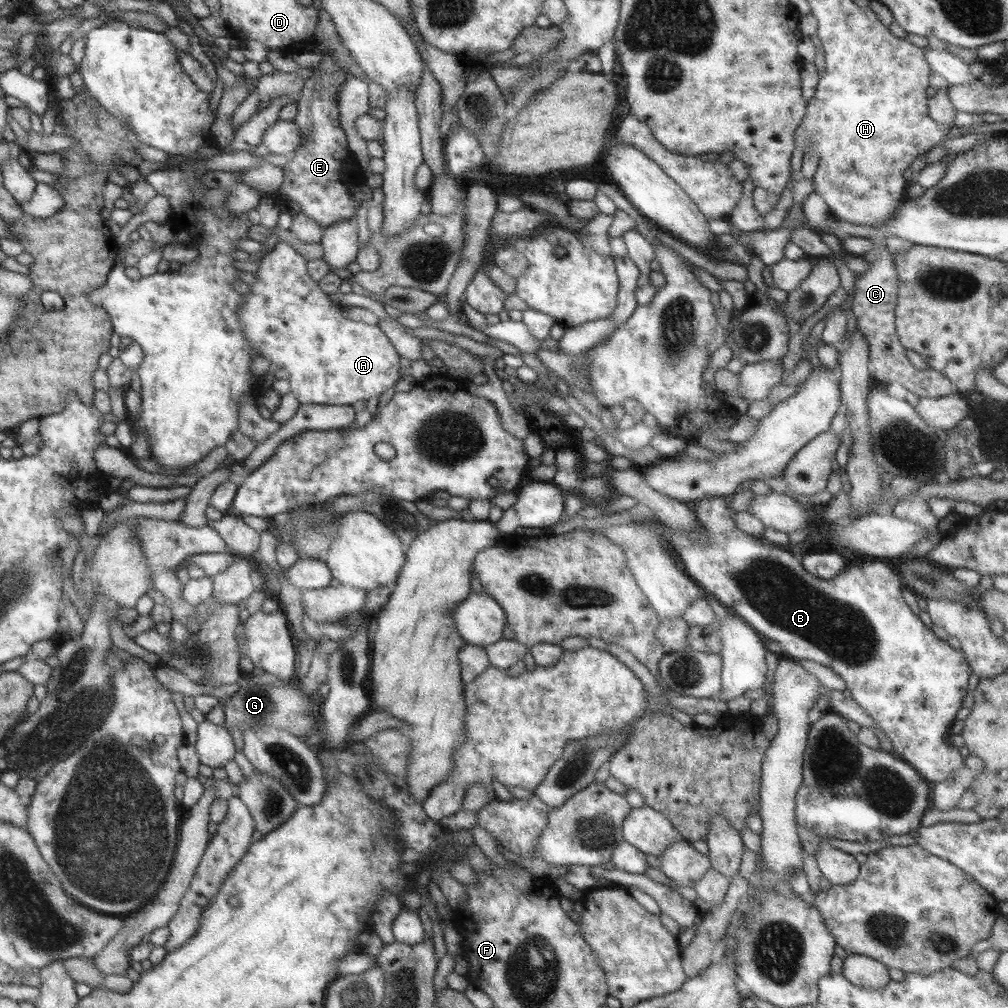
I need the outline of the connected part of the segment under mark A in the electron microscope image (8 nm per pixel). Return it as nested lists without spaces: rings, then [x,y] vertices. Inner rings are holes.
[[[278,240],[271,251],[266,254],[259,262],[257,271],[253,274],[253,283],[249,285],[249,291],[241,297],[241,301],[237,303],[237,320],[241,324],[241,332],[243,332],[243,338],[247,340],[247,344],[255,350],[254,356],[263,356],[267,358],[267,362],[272,364],[275,368],[281,368],[285,370],[289,377],[287,378],[290,386],[290,392],[295,394],[297,402],[301,405],[304,404],[322,404],[322,405],[351,405],[356,400],[367,400],[371,396],[379,396],[382,392],[385,392],[387,388],[395,384],[398,378],[401,376],[401,369],[399,364],[399,354],[395,350],[395,347],[389,342],[389,339],[383,331],[376,325],[369,325],[357,320],[350,320],[343,317],[339,306],[334,305],[327,299],[326,292],[323,292],[318,285],[318,281],[315,281],[309,277],[306,269],[306,261],[293,249],[287,242]]]

